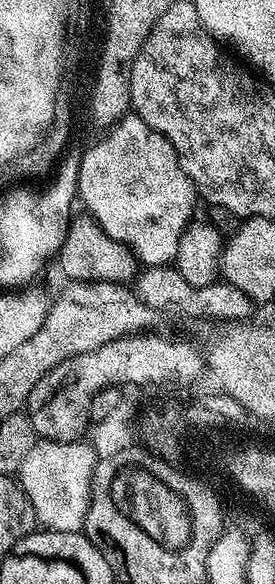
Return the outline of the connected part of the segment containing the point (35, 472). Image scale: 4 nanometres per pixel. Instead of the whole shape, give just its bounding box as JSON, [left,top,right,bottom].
[18,439,98,533]

